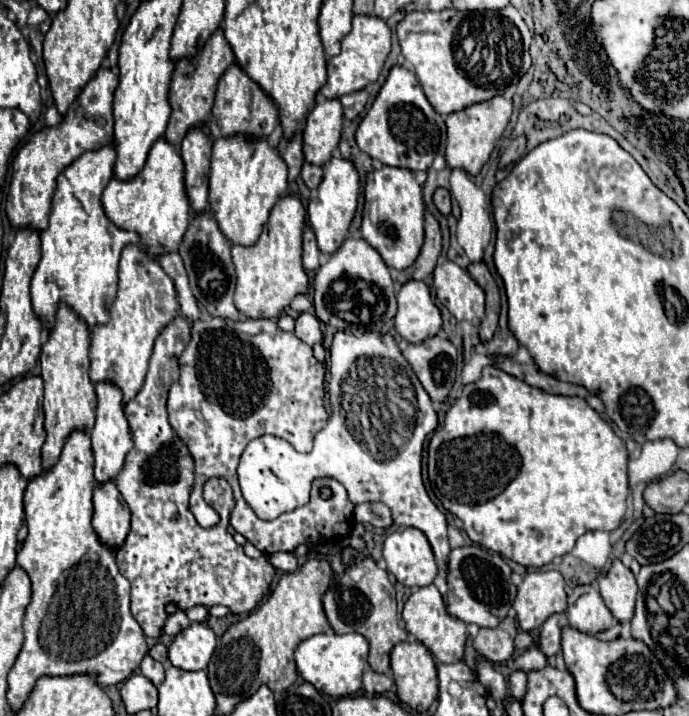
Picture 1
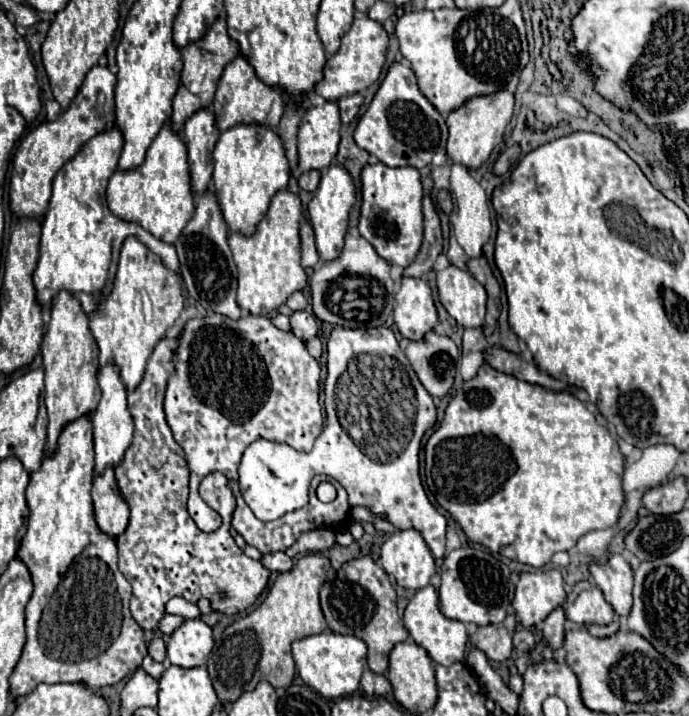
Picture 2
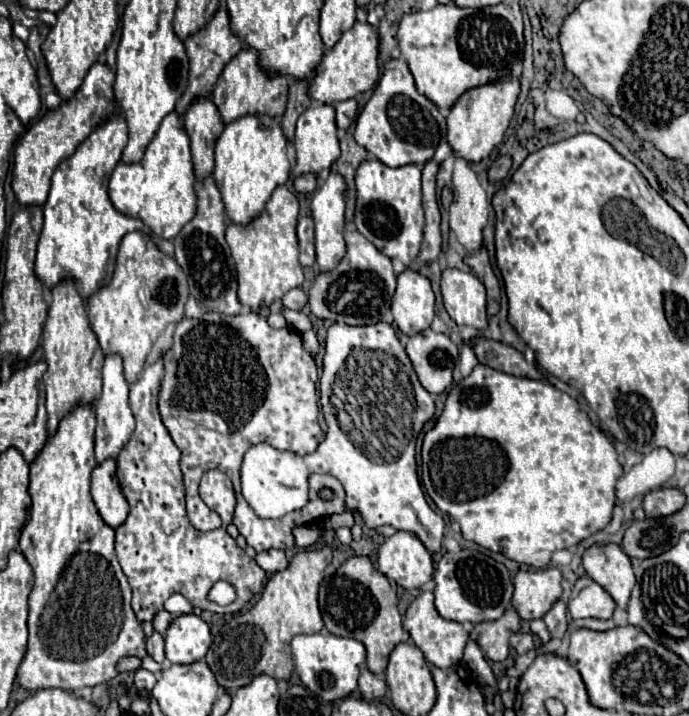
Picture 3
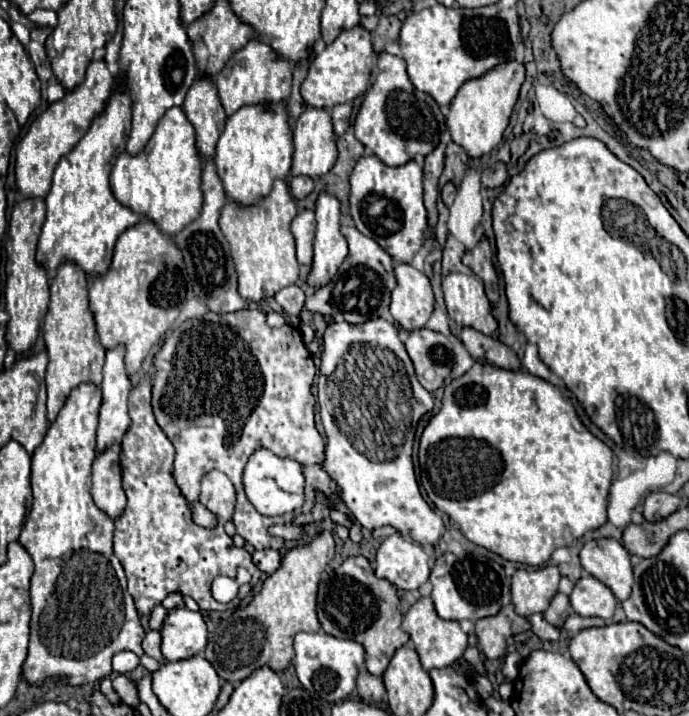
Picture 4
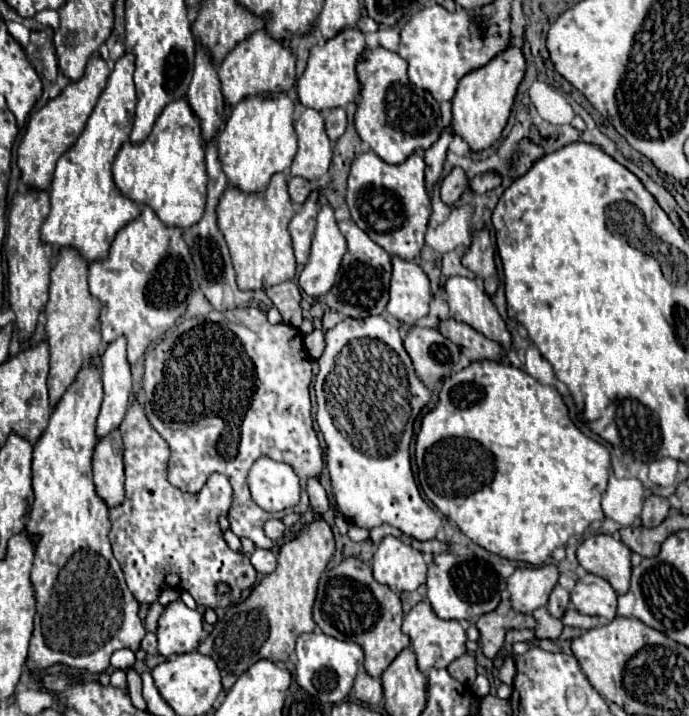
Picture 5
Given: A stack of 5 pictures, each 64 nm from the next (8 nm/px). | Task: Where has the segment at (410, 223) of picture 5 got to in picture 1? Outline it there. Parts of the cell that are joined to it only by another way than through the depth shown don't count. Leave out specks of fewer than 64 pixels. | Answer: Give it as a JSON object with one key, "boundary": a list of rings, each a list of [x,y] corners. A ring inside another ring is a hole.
{"boundary":[[[382,166],[366,174],[360,234],[390,268],[404,270],[414,264],[424,242],[424,200],[422,186],[416,182],[412,170]]]}

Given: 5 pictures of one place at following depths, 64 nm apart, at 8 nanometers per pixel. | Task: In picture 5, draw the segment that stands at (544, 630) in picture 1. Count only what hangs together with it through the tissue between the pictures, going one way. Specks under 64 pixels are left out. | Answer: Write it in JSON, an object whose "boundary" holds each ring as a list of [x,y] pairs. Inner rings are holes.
{"boundary":[[[556,584],[554,590],[552,590],[552,594],[550,594],[550,602],[548,602],[548,612],[550,612],[550,616],[562,618],[564,610],[568,608],[568,604],[570,604],[570,592],[564,590],[560,584]]]}

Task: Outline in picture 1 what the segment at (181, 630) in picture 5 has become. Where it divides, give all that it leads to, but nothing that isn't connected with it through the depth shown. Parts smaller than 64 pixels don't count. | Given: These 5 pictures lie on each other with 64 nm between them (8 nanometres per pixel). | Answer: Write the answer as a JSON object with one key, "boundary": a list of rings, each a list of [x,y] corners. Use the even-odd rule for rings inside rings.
{"boundary":[[[192,622],[174,636],[168,646],[168,658],[172,666],[182,670],[206,670],[214,648],[214,632],[202,622]]]}

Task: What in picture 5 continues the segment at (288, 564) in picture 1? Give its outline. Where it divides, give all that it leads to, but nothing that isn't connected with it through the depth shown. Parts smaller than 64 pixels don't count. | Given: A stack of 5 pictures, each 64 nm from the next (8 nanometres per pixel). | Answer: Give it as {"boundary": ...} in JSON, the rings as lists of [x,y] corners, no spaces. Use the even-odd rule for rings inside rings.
{"boundary":[[[258,548],[254,554],[250,554],[250,562],[254,566],[254,570],[258,574],[270,574],[276,568],[276,556],[272,554],[272,550],[262,550]]]}

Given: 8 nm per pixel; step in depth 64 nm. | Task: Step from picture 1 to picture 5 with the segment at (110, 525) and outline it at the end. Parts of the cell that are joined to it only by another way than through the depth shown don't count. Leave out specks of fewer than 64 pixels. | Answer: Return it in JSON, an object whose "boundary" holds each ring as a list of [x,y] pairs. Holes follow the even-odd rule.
{"boundary":[[[114,428],[108,436],[100,438],[92,458],[96,492],[108,506],[124,500],[124,466],[122,466],[122,436]]]}

